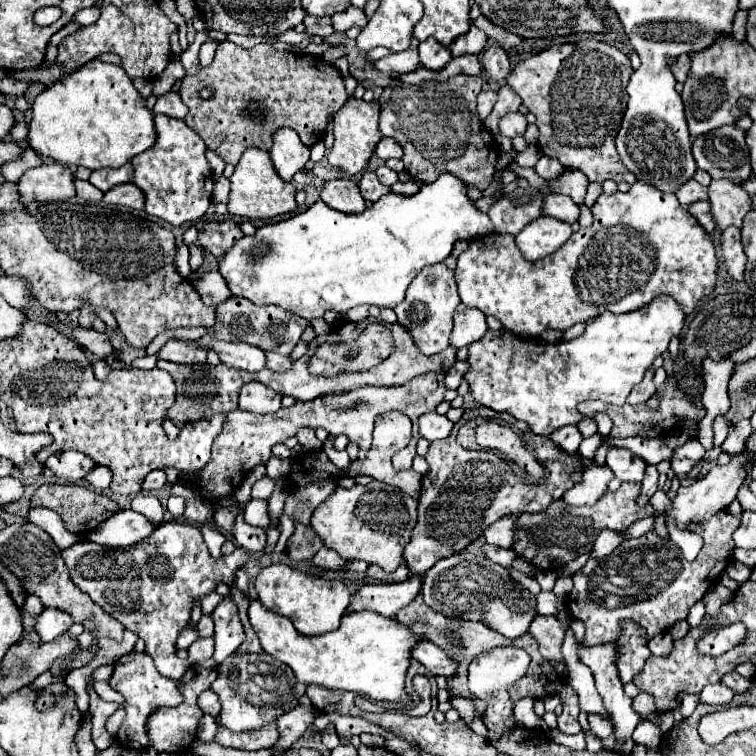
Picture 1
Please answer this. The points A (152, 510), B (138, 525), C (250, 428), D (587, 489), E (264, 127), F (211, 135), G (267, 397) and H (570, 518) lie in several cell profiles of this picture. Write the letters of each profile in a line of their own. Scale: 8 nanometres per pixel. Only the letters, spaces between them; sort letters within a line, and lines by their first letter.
A
B
C
D
E F
G
H

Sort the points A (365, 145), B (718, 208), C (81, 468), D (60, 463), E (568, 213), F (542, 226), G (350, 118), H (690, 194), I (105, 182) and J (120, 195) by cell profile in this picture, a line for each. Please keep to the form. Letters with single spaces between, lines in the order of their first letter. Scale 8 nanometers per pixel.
A G
B
C D
E
F
H
I
J

